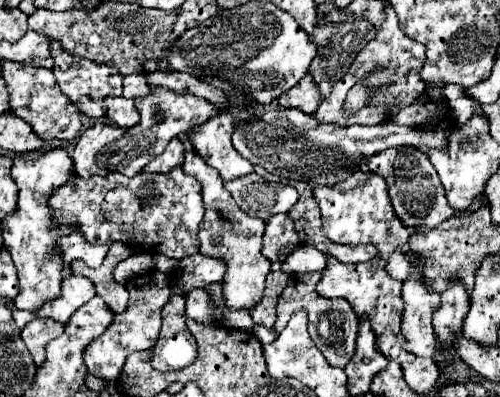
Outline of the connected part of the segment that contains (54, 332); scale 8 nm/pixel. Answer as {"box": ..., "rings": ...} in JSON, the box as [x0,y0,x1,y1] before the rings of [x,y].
{"box":[21,318,65,364],"rings":[[[35,318],[23,328],[21,338],[29,348],[35,364],[45,362],[43,344],[47,344],[49,340],[61,336],[63,330],[65,330],[65,326],[59,324],[59,322],[53,322],[51,318]]]}

